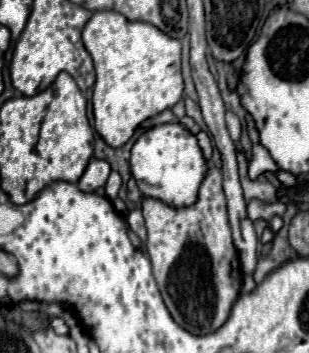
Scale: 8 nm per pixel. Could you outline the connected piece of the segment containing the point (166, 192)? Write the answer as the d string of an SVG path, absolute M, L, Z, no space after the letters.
M163 124L143 132L131 148L131 172L143 196L157 198L173 208L191 206L197 200L197 190L207 174L197 138L189 134L183 124Z

